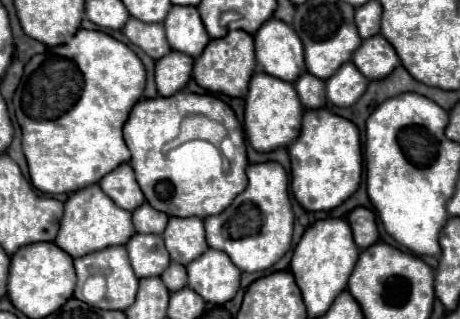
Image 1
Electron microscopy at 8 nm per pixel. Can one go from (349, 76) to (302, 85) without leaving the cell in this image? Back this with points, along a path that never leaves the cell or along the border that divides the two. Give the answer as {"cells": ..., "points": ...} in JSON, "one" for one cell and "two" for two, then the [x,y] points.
{"cells":"two","points":[[325,81],[325,91],[327,101],[329,104]]}

